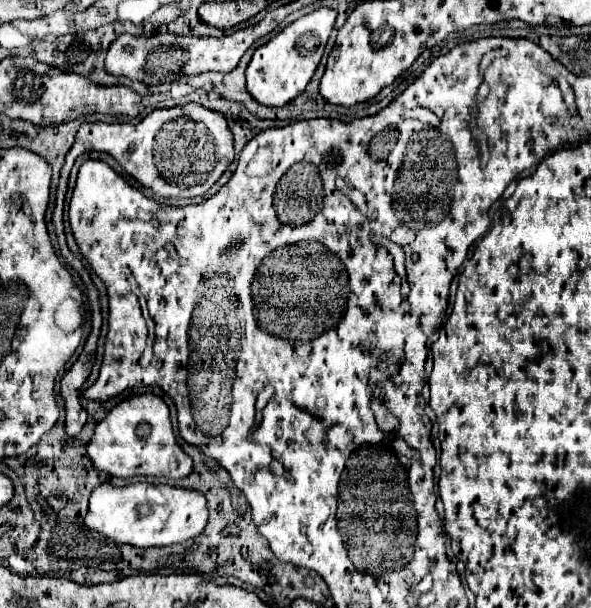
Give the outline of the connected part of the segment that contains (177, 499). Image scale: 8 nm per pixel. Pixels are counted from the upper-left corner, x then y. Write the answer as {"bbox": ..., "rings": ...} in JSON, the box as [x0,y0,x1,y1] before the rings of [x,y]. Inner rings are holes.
{"bbox":[85,484,207,548],"rings":[[[99,484],[89,498],[89,512],[85,516],[85,526],[91,532],[99,532],[117,544],[131,544],[137,548],[169,546],[185,542],[203,532],[207,524],[207,502],[205,496],[193,490],[173,488],[169,484],[131,484],[131,486],[111,486]]]}

